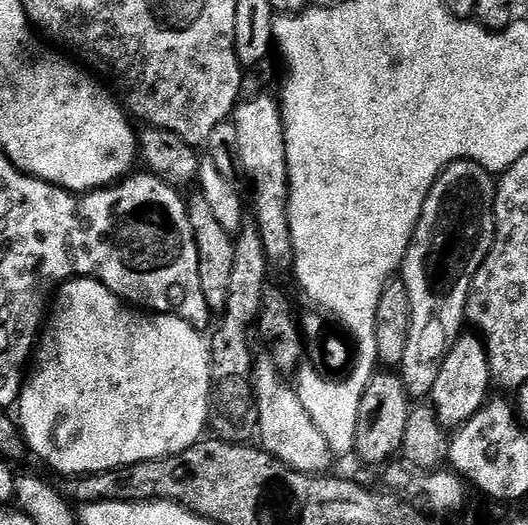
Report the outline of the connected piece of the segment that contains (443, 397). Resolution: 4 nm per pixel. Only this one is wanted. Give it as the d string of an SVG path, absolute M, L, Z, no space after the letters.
M462 334L458 336L447 358L443 358L443 366L439 366L439 375L433 387L431 406L446 430L461 428L468 420L475 418L479 410L490 399L489 388L493 384L493 375L489 369L489 355L485 349L485 341L480 335Z

